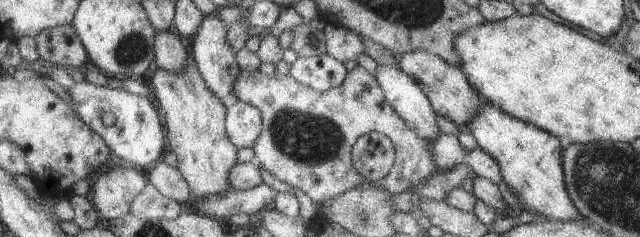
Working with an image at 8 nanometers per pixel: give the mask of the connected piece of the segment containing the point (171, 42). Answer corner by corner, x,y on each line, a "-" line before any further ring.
174,29
157,31
156,63
161,69
179,71
189,63
189,51
183,45
181,35

